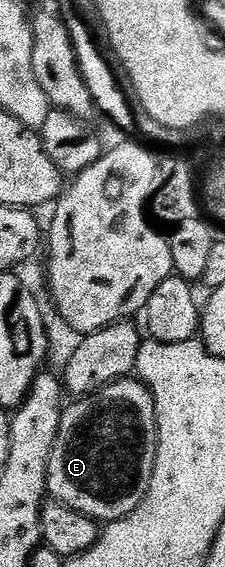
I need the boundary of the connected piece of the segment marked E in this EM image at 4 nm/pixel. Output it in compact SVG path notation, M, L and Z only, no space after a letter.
M122 379L120 381L113 381L97 393L90 393L88 397L76 398L72 403L74 405L66 404L64 406L57 438L51 451L49 470L47 471L48 496L61 505L66 505L75 511L79 511L83 515L92 517L93 520L98 523L108 523L110 521L123 519L128 513L135 511L135 507L139 507L139 503L151 483L151 475L155 467L155 455L157 454L157 416L155 415L155 401L149 393L149 387L139 379Z

